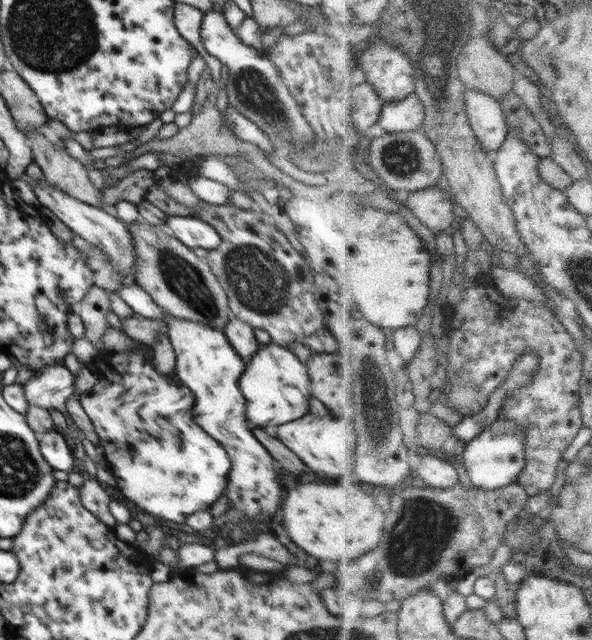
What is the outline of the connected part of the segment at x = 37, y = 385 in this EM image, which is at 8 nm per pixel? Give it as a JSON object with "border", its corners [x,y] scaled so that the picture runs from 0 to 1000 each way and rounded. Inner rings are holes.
{"border":[[[78,569],[71,577],[57,580],[51,592],[39,600],[47,631],[71,639],[96,639],[111,647],[111,627],[125,616],[127,589],[105,569]]]}

